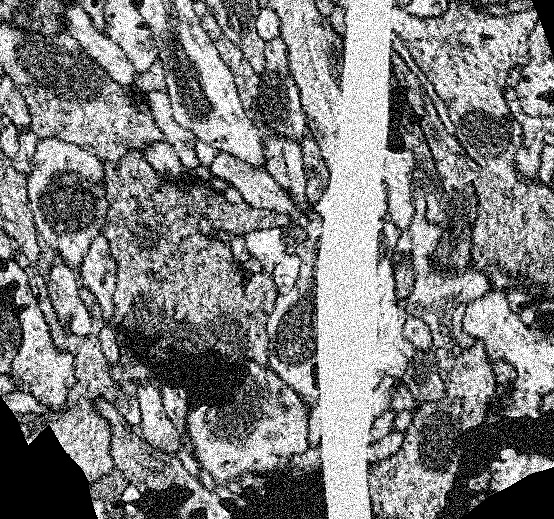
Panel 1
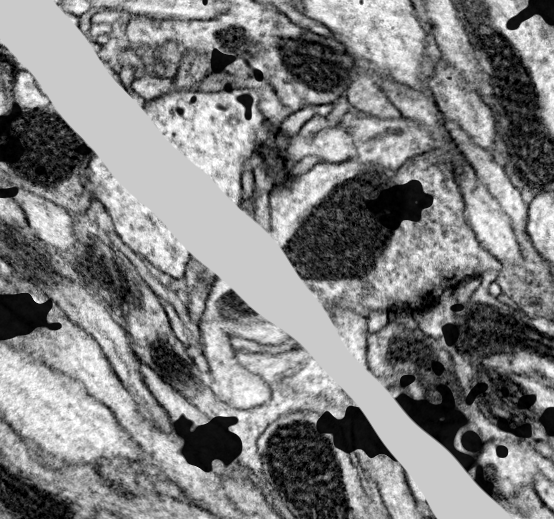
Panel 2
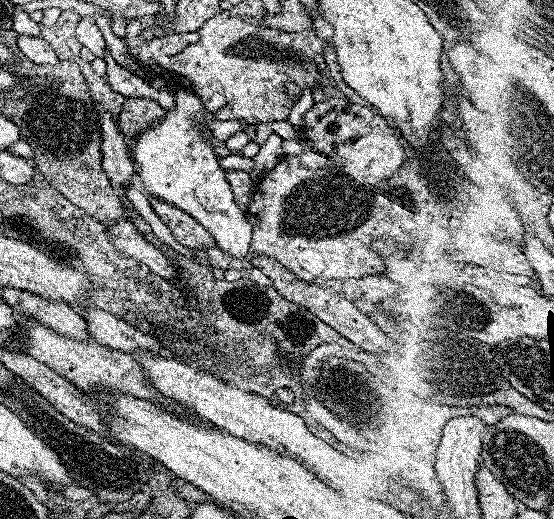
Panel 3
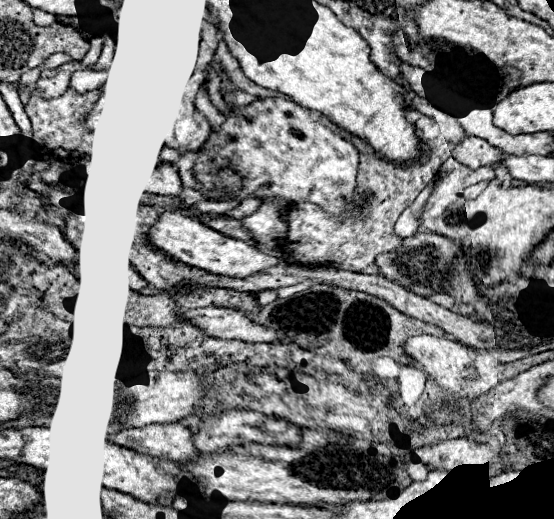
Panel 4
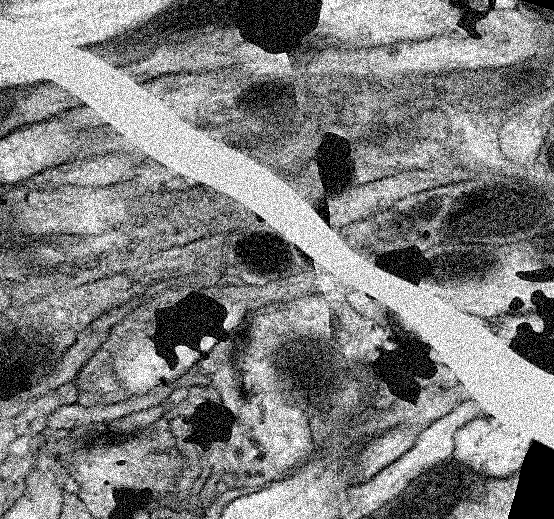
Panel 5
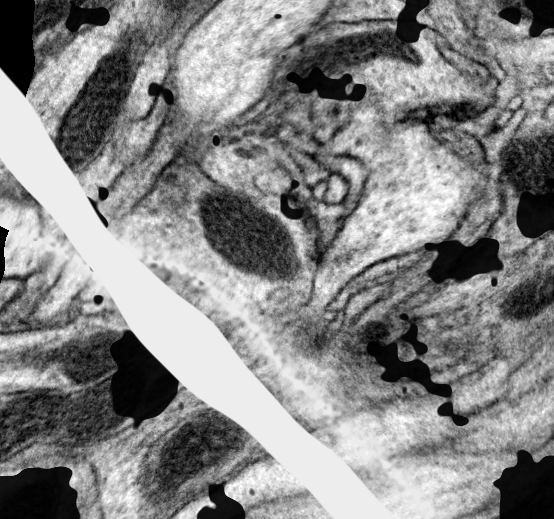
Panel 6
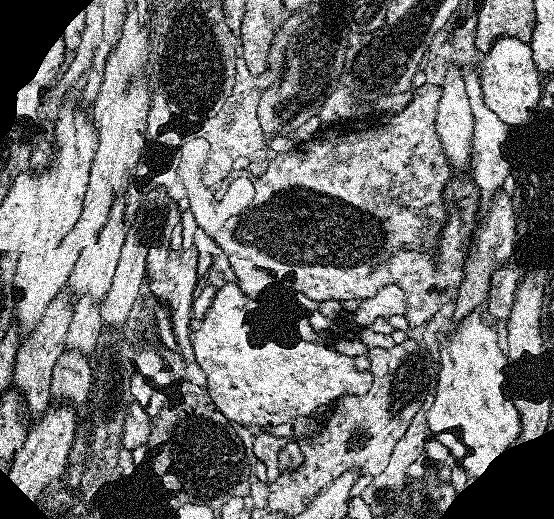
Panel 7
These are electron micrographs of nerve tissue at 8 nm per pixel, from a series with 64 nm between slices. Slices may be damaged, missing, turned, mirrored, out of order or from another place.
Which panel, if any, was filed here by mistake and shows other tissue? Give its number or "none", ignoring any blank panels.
1

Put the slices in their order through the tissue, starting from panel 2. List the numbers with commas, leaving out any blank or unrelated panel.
2, 7, 6, 3, 5, 4

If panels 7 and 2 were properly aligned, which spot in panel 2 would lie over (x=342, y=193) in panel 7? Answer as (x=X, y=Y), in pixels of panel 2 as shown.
(x=395, y=249)

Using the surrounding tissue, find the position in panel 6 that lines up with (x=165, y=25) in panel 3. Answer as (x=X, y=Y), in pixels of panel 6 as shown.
(x=473, y=49)

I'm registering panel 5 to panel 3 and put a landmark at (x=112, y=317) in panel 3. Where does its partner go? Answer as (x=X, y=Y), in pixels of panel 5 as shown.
(x=138, y=194)

